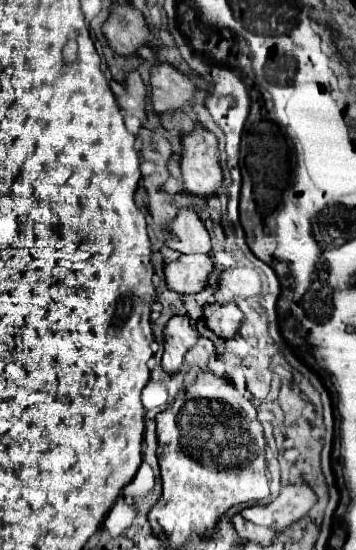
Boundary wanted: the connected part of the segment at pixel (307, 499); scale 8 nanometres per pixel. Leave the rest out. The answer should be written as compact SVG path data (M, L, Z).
M296 482L296 484L284 486L280 496L272 504L258 504L258 506L246 508L242 516L254 524L286 530L294 522L302 520L316 502L318 498L314 490L306 482Z

